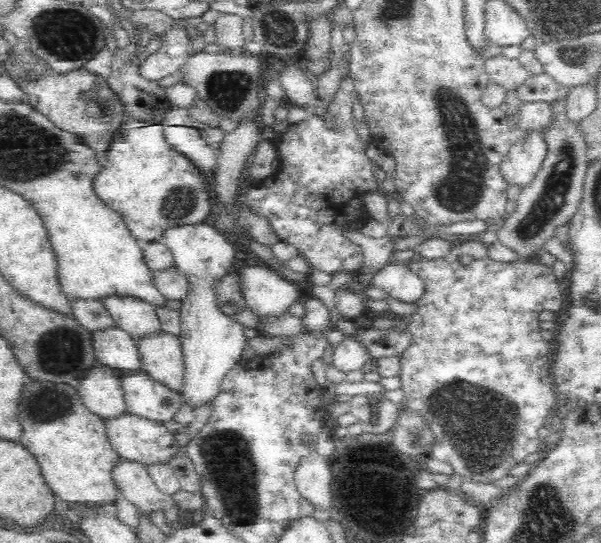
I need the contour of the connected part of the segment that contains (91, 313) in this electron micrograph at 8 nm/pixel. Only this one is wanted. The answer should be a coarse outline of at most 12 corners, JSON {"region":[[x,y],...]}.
{"region":[[101,300],[72,302],[72,315],[91,333],[115,328]]}

